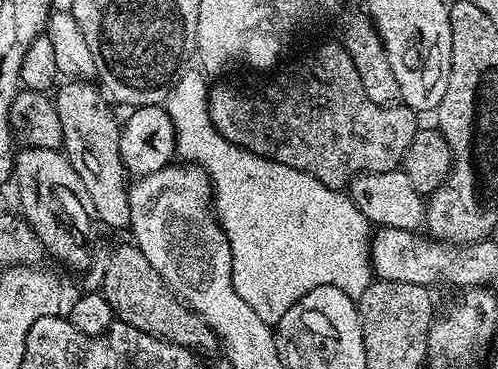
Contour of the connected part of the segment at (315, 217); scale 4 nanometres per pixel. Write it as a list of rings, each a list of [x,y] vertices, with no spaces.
[[[199,69],[186,70],[172,85],[166,109],[176,129],[177,155],[185,163],[203,168],[212,180],[216,217],[232,249],[232,279],[238,296],[242,296],[242,300],[246,300],[246,304],[250,304],[250,308],[254,308],[254,312],[258,312],[258,316],[269,324],[279,322],[298,299],[319,286],[333,286],[347,294],[359,296],[374,281],[368,217],[352,203],[343,189],[322,184],[314,176],[293,166],[251,154],[223,138],[210,120],[210,86],[204,83],[205,75]]]

